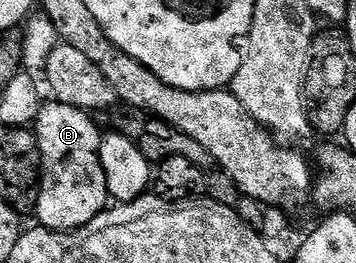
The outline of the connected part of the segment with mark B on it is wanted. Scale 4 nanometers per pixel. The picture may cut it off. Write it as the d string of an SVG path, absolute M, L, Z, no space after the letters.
M55 100L43 104L42 110L38 113L36 136L42 156L43 175L36 218L38 217L37 224L43 229L55 229L58 233L69 233L72 229L79 229L92 223L92 219L106 212L111 204L112 198L104 177L104 167L98 154L104 133L103 130L98 130L97 123L90 117L93 116L85 109L77 109Z

